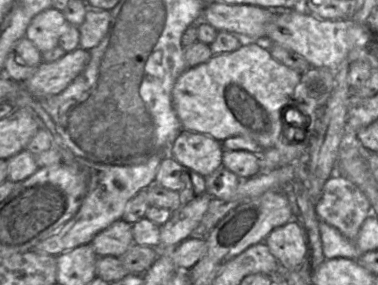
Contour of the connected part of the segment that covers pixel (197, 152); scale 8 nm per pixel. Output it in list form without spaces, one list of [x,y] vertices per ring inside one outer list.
[[[182,130],[172,143],[170,156],[185,170],[206,177],[222,167],[223,148],[210,136]]]

